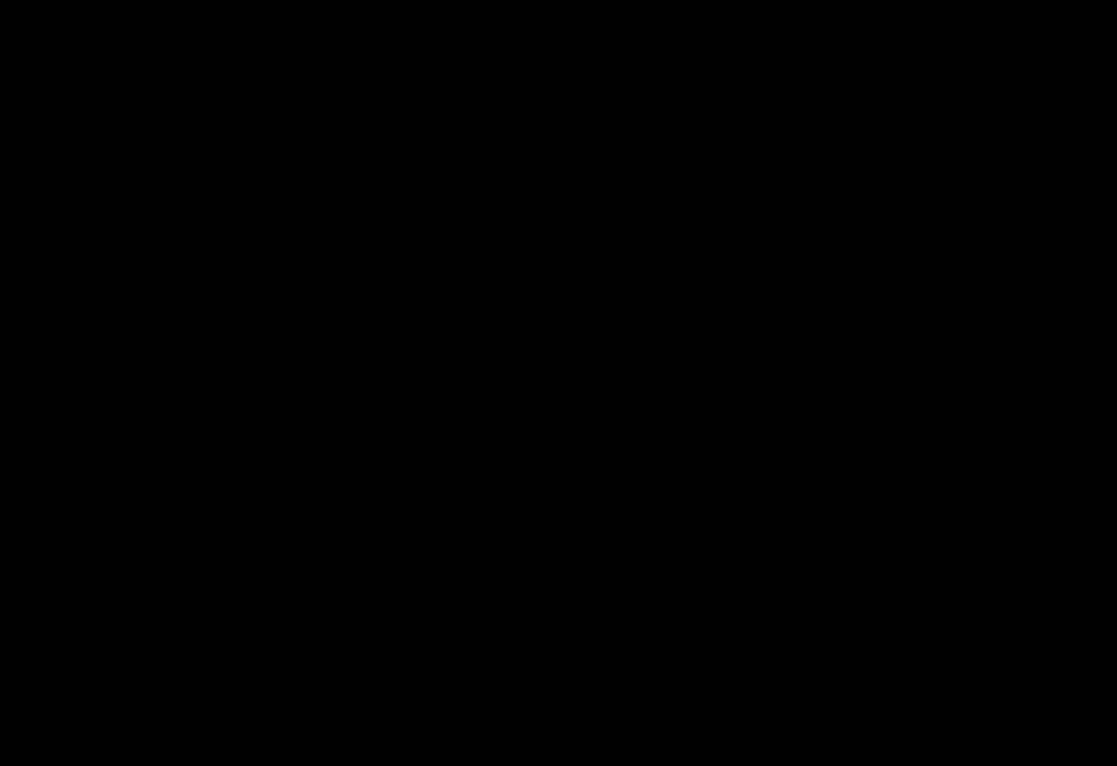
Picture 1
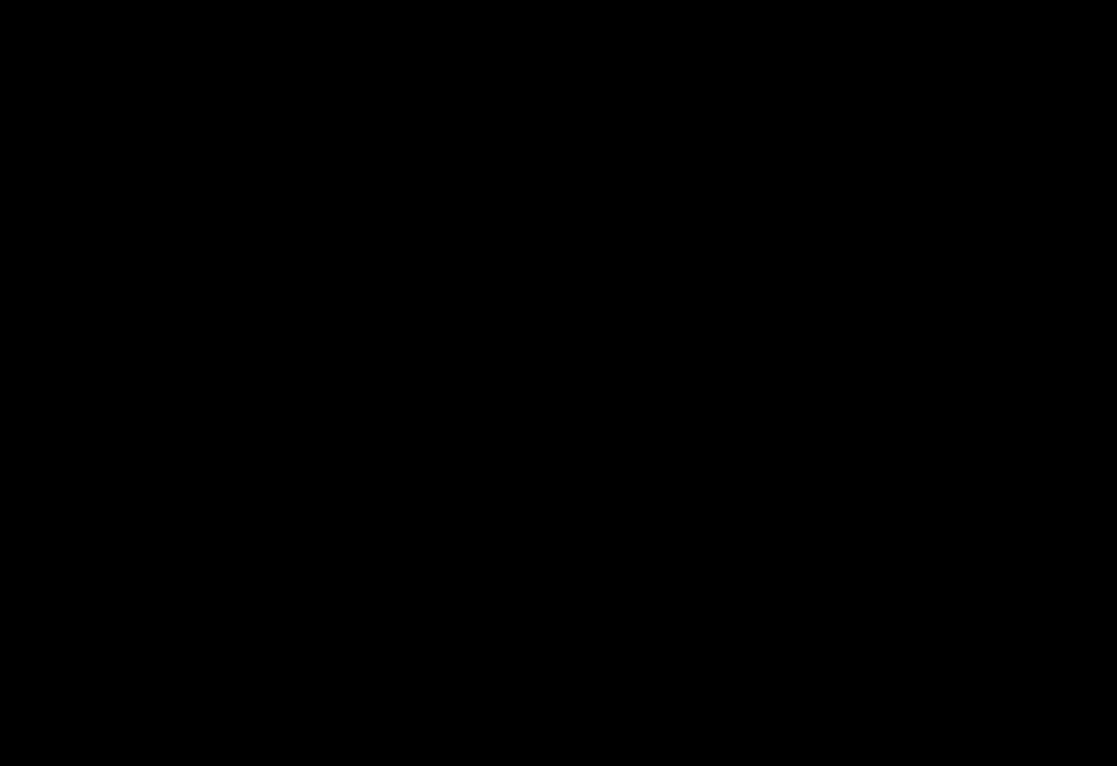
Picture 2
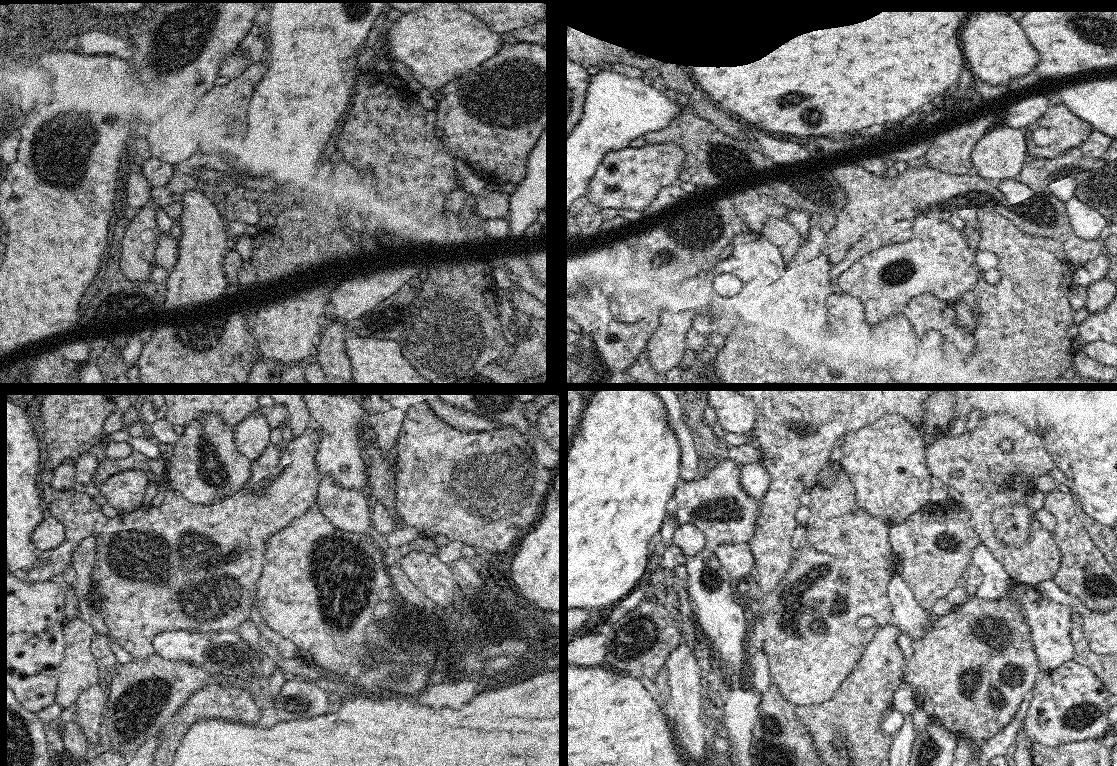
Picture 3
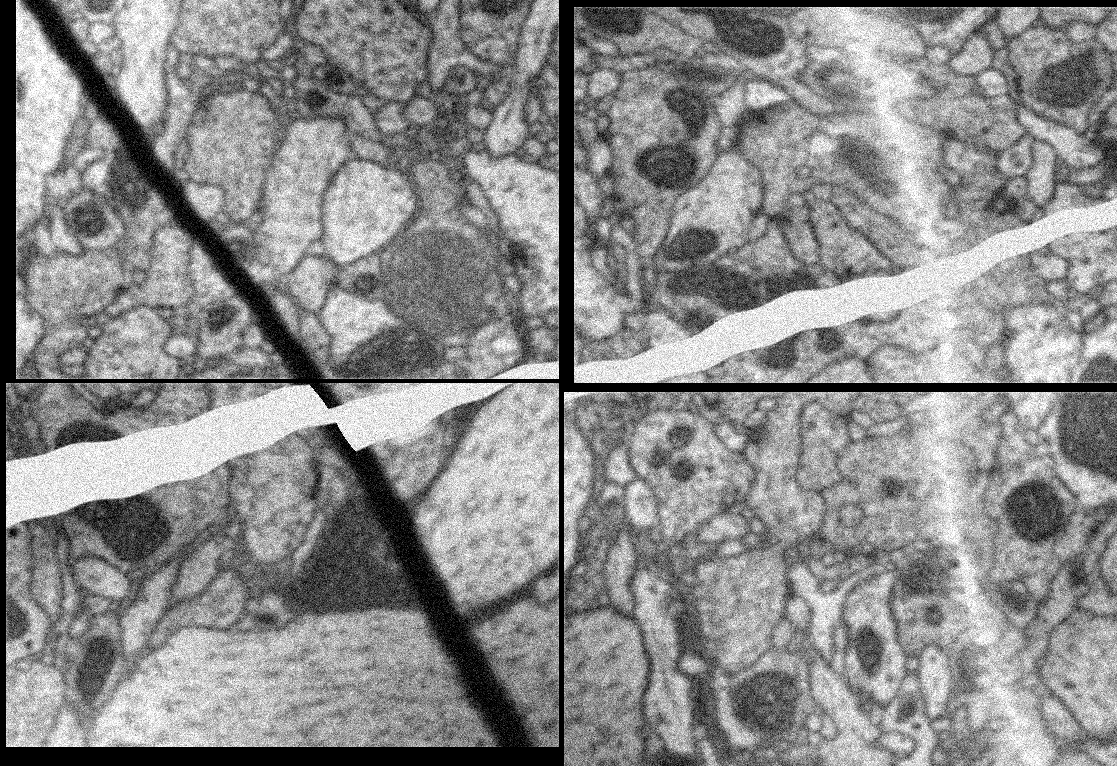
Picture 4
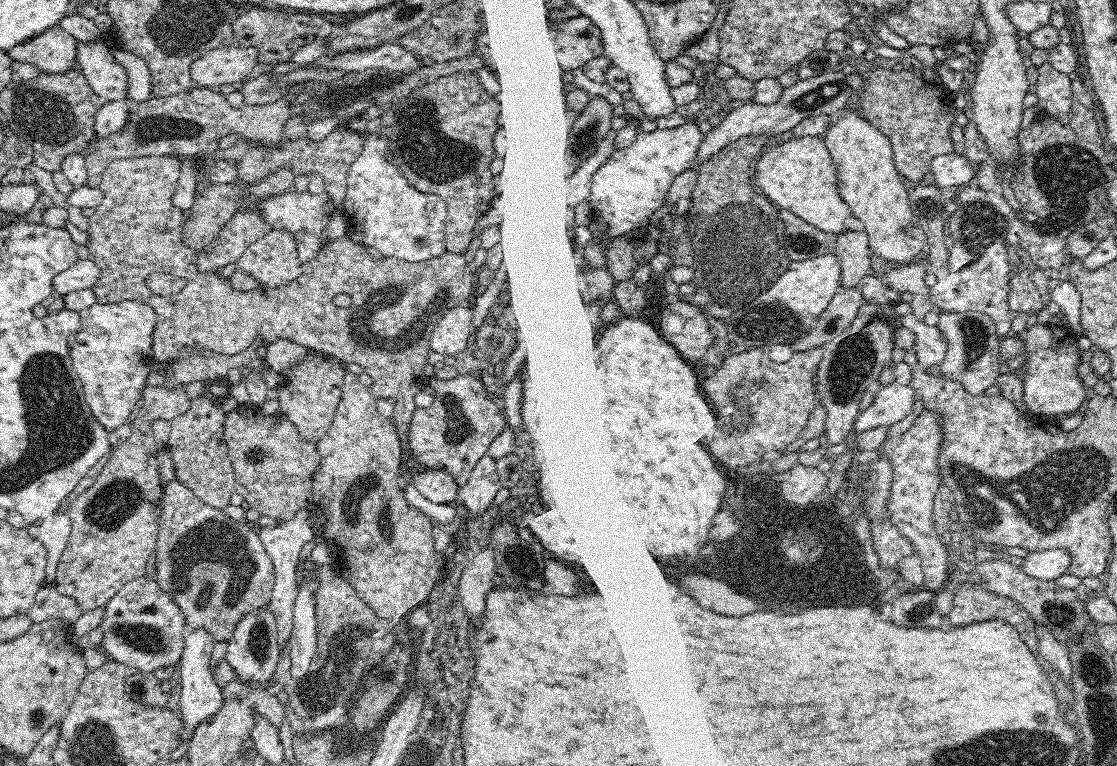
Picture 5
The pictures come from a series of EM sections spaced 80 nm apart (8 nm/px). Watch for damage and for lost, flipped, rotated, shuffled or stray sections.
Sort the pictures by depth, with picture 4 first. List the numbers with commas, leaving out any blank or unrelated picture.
4, 5, 3

